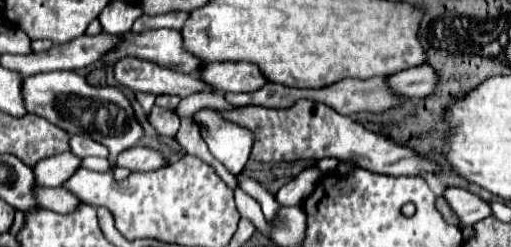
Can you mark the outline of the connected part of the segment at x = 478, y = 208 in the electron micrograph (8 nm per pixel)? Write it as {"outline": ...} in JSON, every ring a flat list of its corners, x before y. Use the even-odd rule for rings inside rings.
{"outline":[[446,188,442,196,448,200,448,204,458,214,458,218,462,220,464,226,476,224,478,220,492,214,490,204,486,200,482,200,480,196,468,192,464,188]]}

